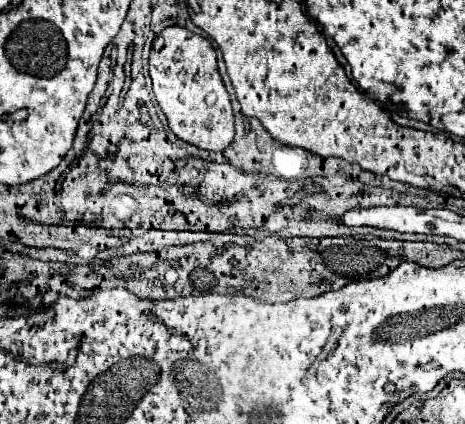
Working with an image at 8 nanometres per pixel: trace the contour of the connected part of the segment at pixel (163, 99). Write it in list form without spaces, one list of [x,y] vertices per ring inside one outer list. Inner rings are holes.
[[[177,25],[163,29],[159,41],[163,47],[157,43],[149,55],[149,75],[155,99],[165,113],[171,131],[179,139],[201,149],[223,151],[233,141],[235,129],[229,93],[217,71],[215,49],[209,39]]]

